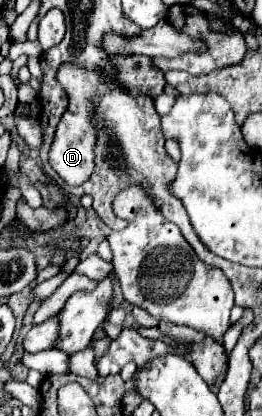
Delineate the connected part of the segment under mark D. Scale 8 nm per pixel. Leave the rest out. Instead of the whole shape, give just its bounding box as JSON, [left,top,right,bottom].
[49,64,99,186]

